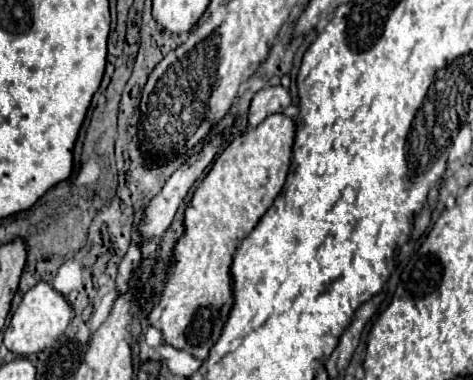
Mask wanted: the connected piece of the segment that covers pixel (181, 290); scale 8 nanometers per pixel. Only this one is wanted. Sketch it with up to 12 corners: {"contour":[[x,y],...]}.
{"contour":[[295,124],[231,140],[185,208],[147,322],[201,360],[229,270],[281,192]]}

